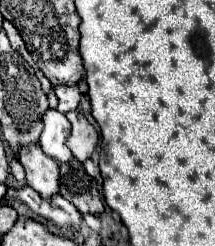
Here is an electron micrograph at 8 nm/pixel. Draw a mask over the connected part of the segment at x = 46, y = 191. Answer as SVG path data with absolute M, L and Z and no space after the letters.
M40 146L22 148L18 160L26 170L26 184L42 198L50 200L52 196L60 194L60 166L56 160L48 158Z

